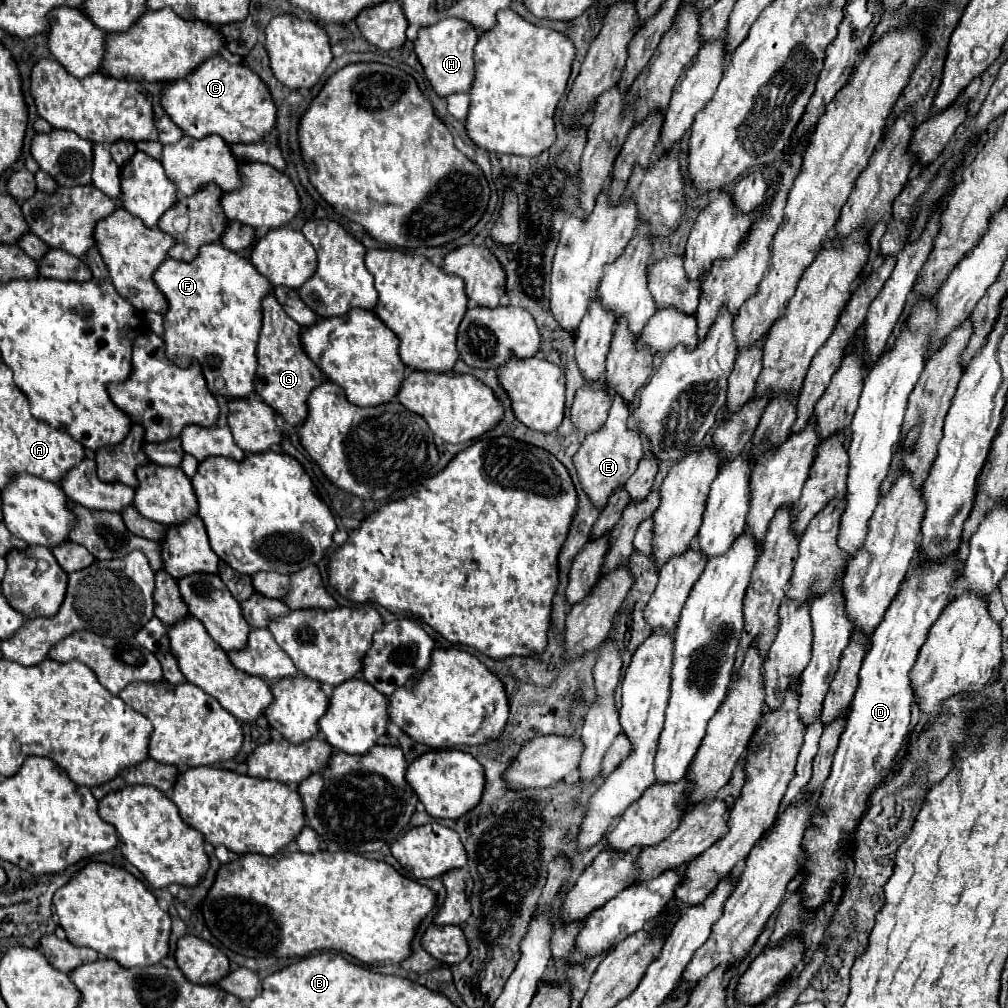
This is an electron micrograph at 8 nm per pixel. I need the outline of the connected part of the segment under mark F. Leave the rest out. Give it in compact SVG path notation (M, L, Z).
M209 243L199 249L193 261L177 261L167 257L153 273L157 289L167 299L167 313L163 315L163 341L165 355L177 365L187 367L189 359L195 359L205 375L207 387L213 395L223 397L247 397L253 391L253 377L257 371L257 339L261 331L261 301L273 291L273 285L257 273L257 269L245 257L221 247L219 243Z

